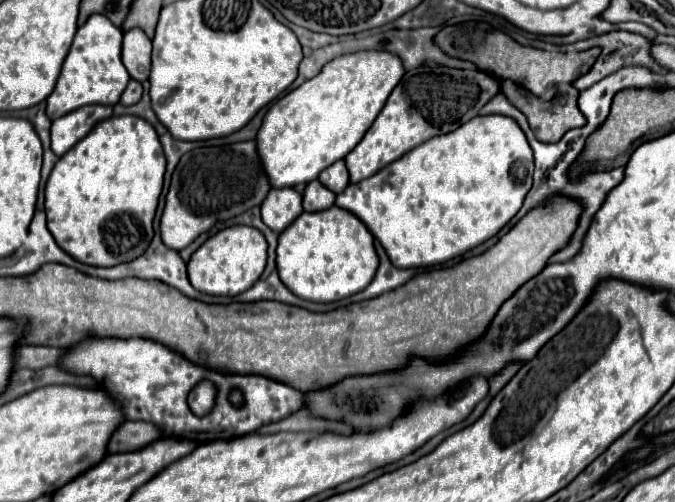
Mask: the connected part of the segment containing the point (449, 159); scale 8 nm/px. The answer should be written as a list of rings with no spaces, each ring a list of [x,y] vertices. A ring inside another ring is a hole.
[[[476,116],[470,122],[466,122],[464,126],[460,126],[458,130],[440,136],[440,138],[432,138],[424,144],[420,144],[418,148],[410,150],[408,154],[404,154],[402,158],[398,158],[396,162],[388,164],[386,168],[382,168],[380,172],[376,172],[374,176],[358,182],[358,184],[348,184],[346,190],[342,194],[336,196],[336,206],[350,210],[352,214],[356,214],[366,226],[368,230],[374,234],[374,238],[380,240],[380,244],[384,246],[386,254],[390,256],[390,262],[394,266],[400,268],[424,268],[424,266],[434,266],[434,264],[442,264],[446,260],[452,260],[456,256],[466,254],[468,250],[472,250],[474,246],[490,240],[494,234],[498,234],[498,230],[502,226],[506,226],[510,222],[510,218],[514,218],[524,202],[524,196],[528,194],[530,186],[532,186],[532,172],[534,172],[534,158],[532,158],[532,148],[526,140],[526,134],[522,132],[522,128],[508,116]]]

